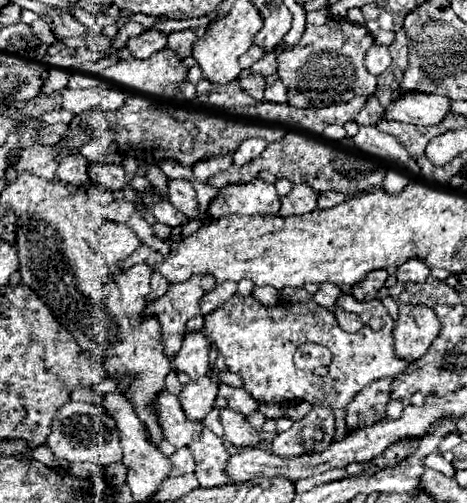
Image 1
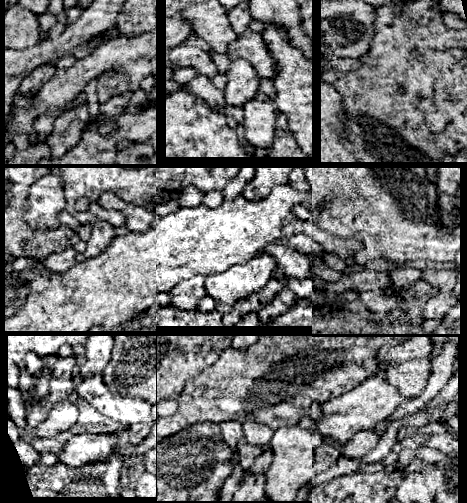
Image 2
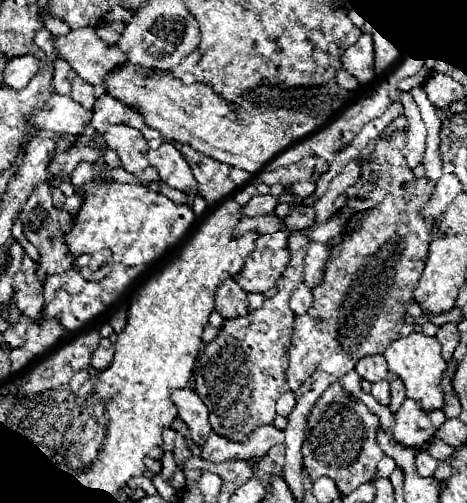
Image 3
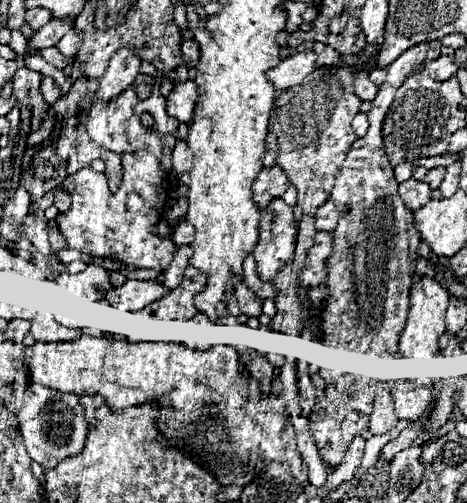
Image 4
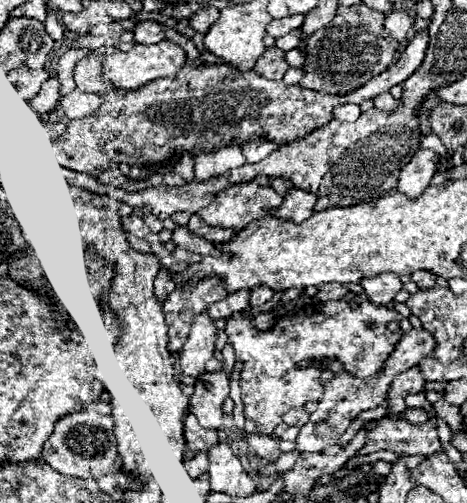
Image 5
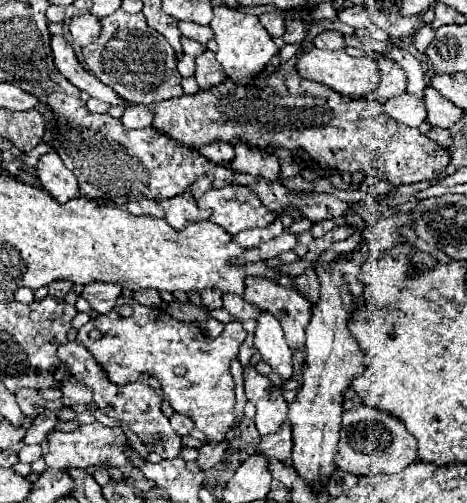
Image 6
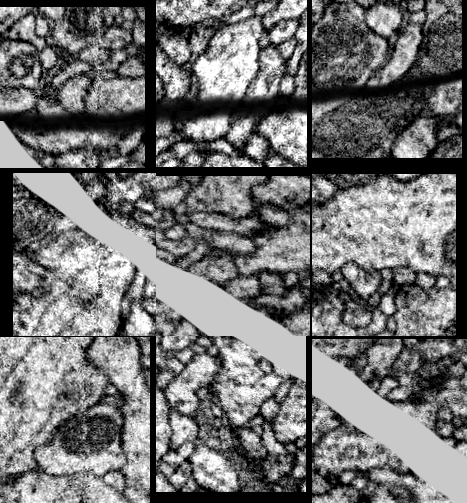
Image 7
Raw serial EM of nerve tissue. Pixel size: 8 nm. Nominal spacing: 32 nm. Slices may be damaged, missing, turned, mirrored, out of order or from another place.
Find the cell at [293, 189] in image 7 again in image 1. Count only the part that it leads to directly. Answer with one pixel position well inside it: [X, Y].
[303, 200]

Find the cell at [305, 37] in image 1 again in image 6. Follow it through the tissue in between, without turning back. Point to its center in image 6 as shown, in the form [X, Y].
[135, 62]

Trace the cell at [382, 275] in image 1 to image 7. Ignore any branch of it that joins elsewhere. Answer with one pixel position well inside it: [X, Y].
[365, 283]

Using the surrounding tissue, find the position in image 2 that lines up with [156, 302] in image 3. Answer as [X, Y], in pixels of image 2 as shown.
[136, 257]

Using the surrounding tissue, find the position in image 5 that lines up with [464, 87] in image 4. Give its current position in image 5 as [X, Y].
[377, 6]

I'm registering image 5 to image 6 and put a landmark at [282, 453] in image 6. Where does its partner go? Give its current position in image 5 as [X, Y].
[197, 447]

